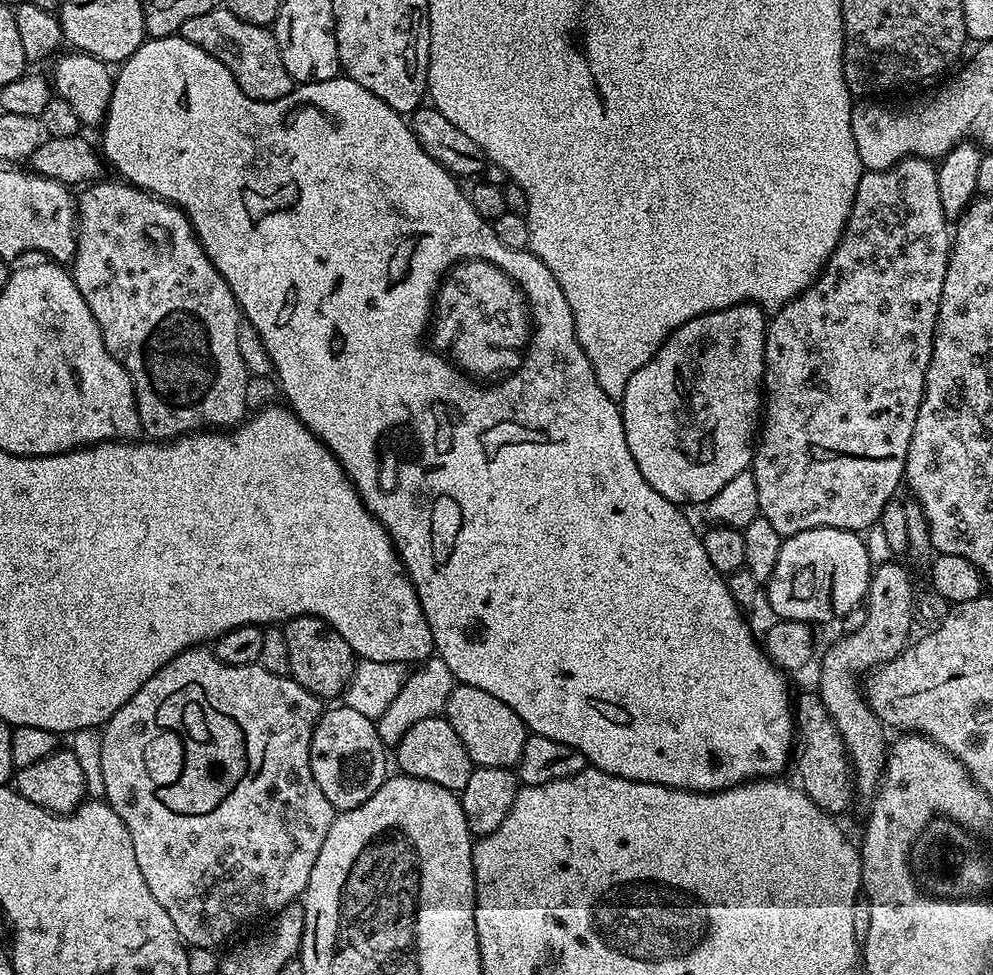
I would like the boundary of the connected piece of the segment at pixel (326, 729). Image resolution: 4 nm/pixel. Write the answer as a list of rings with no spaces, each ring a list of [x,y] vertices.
[[[339,706],[321,711],[310,738],[310,770],[318,790],[326,794],[333,809],[349,812],[374,795],[386,779],[384,752],[386,745],[378,738],[374,721],[358,710]]]

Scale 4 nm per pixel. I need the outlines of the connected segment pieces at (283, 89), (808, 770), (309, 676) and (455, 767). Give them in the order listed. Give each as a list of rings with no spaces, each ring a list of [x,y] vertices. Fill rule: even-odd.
[[[221,6],[182,22],[178,35],[183,40],[194,42],[194,46],[206,50],[206,54],[225,64],[230,74],[234,74],[234,82],[238,82],[238,86],[250,98],[277,100],[292,92],[294,81],[286,66],[282,66],[278,42],[271,27],[251,25],[225,6]]]
[[[815,691],[804,692],[794,700],[794,762],[798,764],[800,786],[813,801],[830,814],[844,812],[852,804],[854,797],[854,769],[844,749],[844,739],[838,734],[834,722],[829,718],[826,706]]]
[[[294,616],[283,625],[286,646],[290,652],[290,670],[288,675],[298,681],[317,698],[324,696],[339,697],[348,688],[354,674],[358,657],[346,638],[338,634],[326,621],[316,616]]]
[[[443,715],[422,718],[422,722],[414,722],[410,730],[402,734],[402,738],[394,746],[396,764],[401,773],[414,778],[422,778],[426,782],[434,782],[446,790],[461,793],[474,769],[466,746],[462,746],[462,738],[454,734],[454,726],[444,719]]]

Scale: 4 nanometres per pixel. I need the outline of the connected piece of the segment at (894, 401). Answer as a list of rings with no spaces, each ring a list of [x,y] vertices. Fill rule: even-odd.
[[[909,156],[907,159],[900,160],[893,168],[887,168],[881,172],[865,171],[864,177],[858,182],[858,190],[854,194],[852,209],[848,215],[848,221],[844,227],[844,233],[840,239],[840,245],[832,252],[832,256],[824,264],[824,271],[813,280],[811,286],[804,292],[800,292],[788,304],[784,304],[777,312],[767,321],[766,331],[764,334],[764,386],[762,389],[762,431],[758,436],[758,443],[755,445],[752,454],[751,474],[754,482],[758,486],[758,506],[760,515],[778,530],[782,538],[796,538],[801,534],[806,534],[815,528],[837,528],[857,534],[873,527],[879,521],[882,510],[887,504],[893,503],[896,487],[901,487],[904,480],[904,467],[906,458],[910,450],[910,438],[914,434],[914,422],[918,418],[920,403],[924,397],[924,375],[930,366],[932,357],[932,343],[936,333],[936,319],[938,318],[938,306],[940,305],[940,295],[942,294],[942,282],[946,278],[946,266],[948,265],[948,254],[950,251],[950,222],[942,210],[942,202],[938,199],[938,182],[936,181],[937,165],[930,160],[922,160],[919,156]]]

